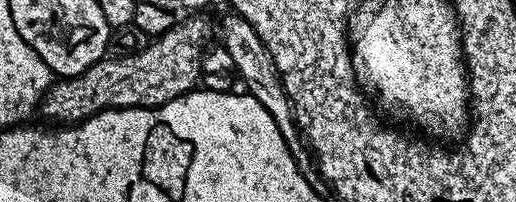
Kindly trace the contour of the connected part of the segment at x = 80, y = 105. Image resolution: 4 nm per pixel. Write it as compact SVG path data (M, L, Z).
M185 18L182 22L174 23L171 30L163 35L150 39L149 45L139 54L130 56L115 56L96 60L87 70L83 70L74 76L62 76L56 82L44 89L39 105L42 112L52 123L57 126L72 126L81 123L89 116L99 114L103 110L112 108L158 108L167 102L171 102L180 96L194 91L198 87L203 75L201 71L201 58L206 51L209 40L209 24L205 20L193 20L197 18Z

